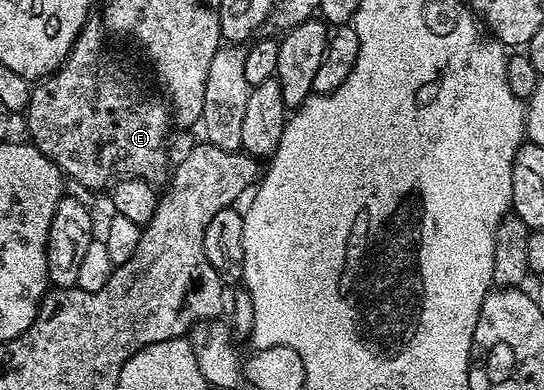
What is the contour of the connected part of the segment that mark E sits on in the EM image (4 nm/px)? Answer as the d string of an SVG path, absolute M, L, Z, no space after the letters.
M90 18L85 21L81 32L78 33L73 43L73 48L69 51L69 57L61 63L61 67L57 71L44 77L40 82L32 85L29 93L29 107L23 113L25 124L29 127L28 139L43 154L47 154L47 158L51 158L51 162L57 164L57 168L70 181L78 180L85 188L105 188L108 189L118 178L132 178L134 180L147 180L150 182L164 181L171 172L171 160L169 164L169 156L165 153L165 143L169 140L169 124L171 125L171 109L160 95L152 96L149 92L144 92L111 57L105 53L105 48L101 45L101 32L103 33L103 24L100 19Z

